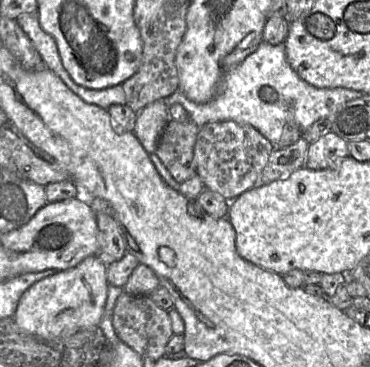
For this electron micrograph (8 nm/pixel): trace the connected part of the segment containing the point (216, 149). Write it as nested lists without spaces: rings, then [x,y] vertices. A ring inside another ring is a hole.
[[[227,120],[208,122],[200,127],[194,146],[195,171],[204,187],[234,200],[257,185],[269,155],[274,150],[270,141],[254,127]]]

